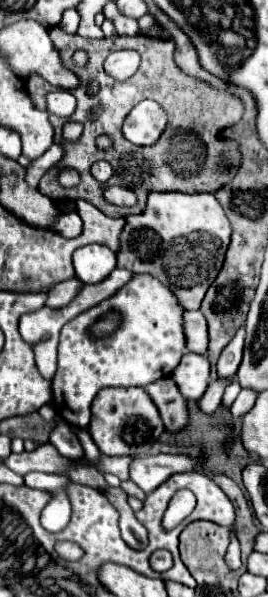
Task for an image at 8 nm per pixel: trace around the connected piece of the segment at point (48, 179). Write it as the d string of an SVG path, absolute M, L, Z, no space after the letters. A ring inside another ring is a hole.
M57 26L49 28L49 36L53 40L53 44L57 46L57 50L61 52L61 60L65 62L65 66L73 68L75 74L79 74L81 82L85 82L79 88L71 90L73 96L77 98L77 110L71 118L59 118L55 114L49 116L51 124L55 128L55 140L63 142L63 146L65 146L65 158L61 164L75 168L79 172L79 176L83 178L83 182L79 182L77 188L63 188L57 180L57 170L49 170L43 176L43 180L39 182L39 192L49 196L53 202L67 202L67 200L75 202L75 200L83 198L83 200L91 202L93 206L97 206L103 214L107 214L111 218L119 218L119 216L131 216L131 214L143 212L145 200L147 200L149 192L153 192L153 190L161 190L161 192L175 190L175 192L195 194L195 192L217 192L219 188L223 188L223 184L229 184L231 176L235 176L235 172L239 170L241 152L239 152L239 144L235 144L235 140L225 140L221 136L221 132L241 120L243 102L231 92L213 88L211 84L207 84L203 80L195 80L193 76L187 76L173 60L173 52L175 52L173 40L149 38L143 34L137 34L131 38L129 36L111 36L111 38L91 40L91 38L81 38L79 34L67 34L67 32L59 30ZM117 44L121 44L123 48L133 48L141 54L141 66L139 66L137 74L125 82L117 82L103 70L105 58L113 50L117 50ZM77 50L87 52L89 60L85 66L79 66L73 62L73 54ZM93 80L99 84L97 94L89 92L89 84ZM145 98L151 98L165 108L165 112L169 116L167 130L163 132L163 140L159 140L153 146L129 144L129 140L121 132L121 124L123 124L125 116L129 114L129 110L133 108L133 104L139 104ZM95 104L103 104L103 116L97 118L95 122L89 122L87 114L89 114L89 108ZM67 122L81 122L85 126L85 130L77 142L63 140L63 126ZM99 134L113 136L115 144L111 150L97 150L95 138ZM97 160L107 160L111 166L117 166L115 174L107 180L107 184L101 184L91 176L91 166ZM113 184L131 188L137 194L137 204L133 208L121 208L121 206L109 204L103 198L103 190L105 190L105 186L113 186Z

